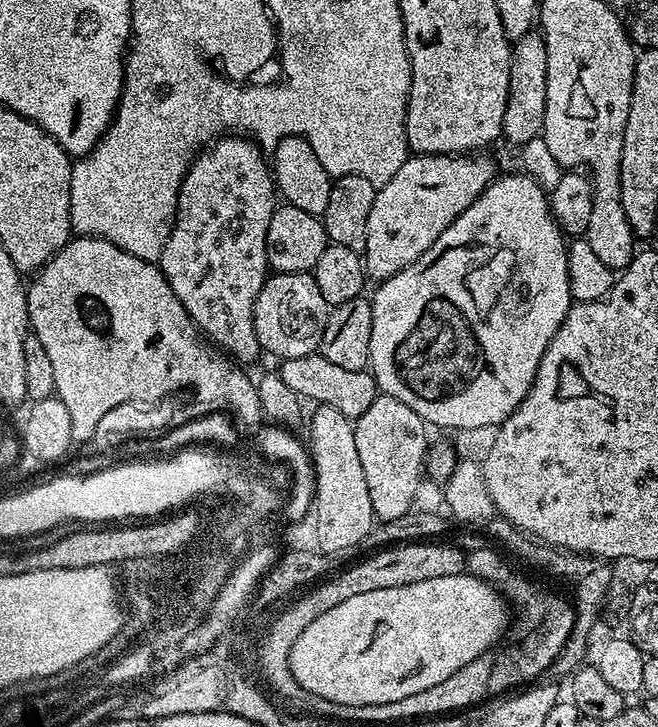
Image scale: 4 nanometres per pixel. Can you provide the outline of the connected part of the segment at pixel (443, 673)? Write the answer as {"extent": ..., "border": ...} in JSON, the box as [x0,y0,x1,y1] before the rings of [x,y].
{"extent":[288,574,508,706],"border":[[[461,574],[458,576],[447,576],[446,578],[430,578],[426,582],[410,582],[410,586],[394,586],[390,590],[366,590],[366,594],[354,594],[354,598],[346,598],[346,602],[338,602],[338,606],[331,607],[330,610],[326,610],[324,614],[318,614],[318,618],[314,618],[312,622],[304,630],[302,634],[298,634],[298,638],[294,642],[292,649],[288,654],[288,668],[292,672],[293,679],[296,680],[298,686],[302,690],[306,690],[310,696],[321,696],[324,700],[329,700],[335,704],[341,704],[342,706],[378,706],[379,704],[386,702],[398,702],[398,698],[407,698],[410,694],[417,694],[422,690],[427,690],[432,686],[446,680],[450,677],[450,674],[455,674],[457,670],[461,670],[462,666],[466,666],[468,662],[473,662],[476,658],[482,655],[484,652],[489,652],[495,649],[497,645],[501,643],[500,635],[508,628],[508,608],[503,595],[497,589],[493,588],[491,584],[487,584],[485,580],[479,580],[477,576],[471,574]]]}

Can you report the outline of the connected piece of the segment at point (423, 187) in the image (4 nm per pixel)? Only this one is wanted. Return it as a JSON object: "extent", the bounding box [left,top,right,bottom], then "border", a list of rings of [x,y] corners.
{"extent":[362,154,497,282],"border":[[[488,154],[409,155],[402,170],[390,182],[377,187],[374,206],[370,206],[370,222],[366,222],[366,246],[362,253],[365,273],[379,282],[410,266],[438,242],[442,230],[477,200],[497,176],[496,164]]]}

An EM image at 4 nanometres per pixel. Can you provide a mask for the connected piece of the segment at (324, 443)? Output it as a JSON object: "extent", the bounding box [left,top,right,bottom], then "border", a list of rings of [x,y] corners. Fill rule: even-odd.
{"extent":[289,404,376,556],"border":[[[321,404],[310,420],[307,434],[316,476],[316,492],[302,516],[308,521],[302,528],[302,538],[289,549],[336,556],[358,545],[369,534],[376,517],[356,449],[351,419],[334,407]]]}

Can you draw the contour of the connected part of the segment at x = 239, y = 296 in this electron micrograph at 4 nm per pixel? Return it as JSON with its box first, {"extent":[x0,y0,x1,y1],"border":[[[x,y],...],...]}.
{"extent":[158,134,278,362],"border":[[[224,134],[208,147],[205,147],[203,151],[193,159],[192,165],[188,167],[188,173],[184,175],[184,181],[180,187],[178,202],[176,203],[176,218],[172,225],[172,233],[166,238],[166,246],[160,255],[158,267],[166,278],[170,290],[174,290],[178,302],[182,302],[186,314],[190,314],[190,318],[196,324],[197,328],[200,329],[201,333],[203,333],[217,349],[223,350],[236,362],[244,362],[240,360],[256,360],[259,356],[262,356],[262,349],[258,342],[258,334],[254,330],[254,302],[258,298],[258,294],[262,290],[265,280],[267,280],[270,275],[268,259],[266,258],[266,230],[270,230],[270,218],[276,213],[278,207],[278,193],[269,161],[266,159],[265,153],[255,140],[245,138],[240,134]]]}

